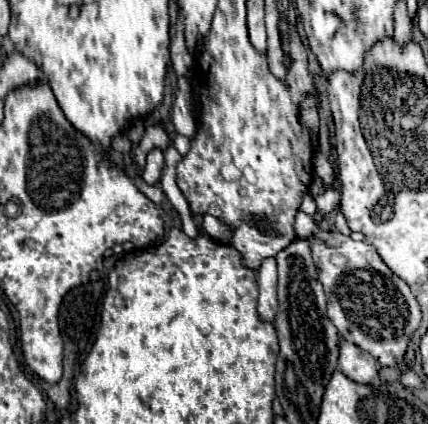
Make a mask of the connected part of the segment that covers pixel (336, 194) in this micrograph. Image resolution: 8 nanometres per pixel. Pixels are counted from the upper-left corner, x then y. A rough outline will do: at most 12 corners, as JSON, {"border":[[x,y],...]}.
{"border":[[334,169],[334,181],[326,193],[315,197],[318,211],[314,221],[320,223],[340,205],[340,179]]}

